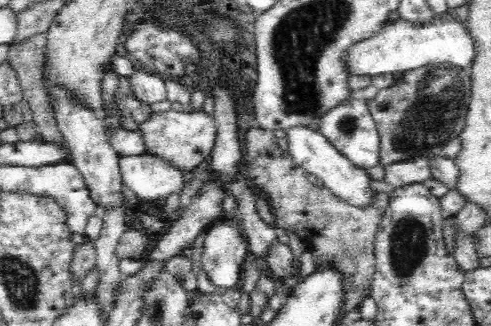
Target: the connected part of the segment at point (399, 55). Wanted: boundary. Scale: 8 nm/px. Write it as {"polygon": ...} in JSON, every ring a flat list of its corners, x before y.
{"polygon":[[401,18,381,25,379,31,367,39,358,40,341,51,341,62,347,77,350,75,394,75,398,78,405,72,425,65,449,63,470,69,473,59,473,44,464,24,456,18,433,18,426,26,415,26]]}

